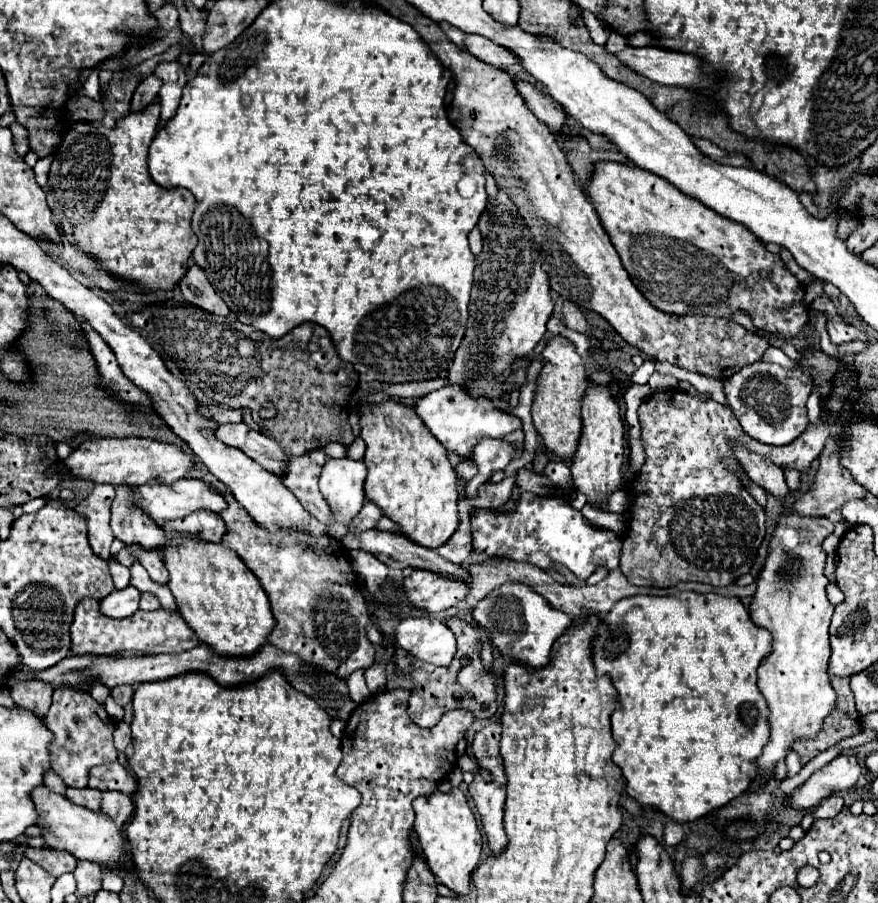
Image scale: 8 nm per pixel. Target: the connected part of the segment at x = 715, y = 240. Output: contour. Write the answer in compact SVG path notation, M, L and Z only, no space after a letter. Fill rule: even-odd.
M595 163L593 175L585 189L631 281L657 309L675 315L701 313L715 317L729 317L741 309L749 313L757 329L781 335L785 339L795 337L807 323L807 307L801 305L805 289L783 265L779 255L769 253L755 235L749 235L749 231L741 227L741 223L729 223L723 215L717 215L703 203L697 203L697 199L677 191L677 187L669 181L623 163Z

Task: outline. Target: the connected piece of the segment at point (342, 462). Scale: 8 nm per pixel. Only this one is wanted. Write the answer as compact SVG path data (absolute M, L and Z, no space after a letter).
M327 459L323 465L323 473L319 479L319 489L325 495L325 501L329 509L333 511L333 519L327 525L327 533L335 539L343 539L347 535L347 525L353 521L353 517L361 511L365 503L365 491L363 481L367 475L367 467L363 461L351 461L351 459Z

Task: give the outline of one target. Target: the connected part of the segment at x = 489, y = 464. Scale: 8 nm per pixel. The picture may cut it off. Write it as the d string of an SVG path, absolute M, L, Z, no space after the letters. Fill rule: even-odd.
M481 439L473 447L473 461L478 473L467 483L467 495L475 497L477 488L487 481L487 477L493 471L505 469L515 457L521 457L521 451L515 451L511 445L507 445L501 439Z

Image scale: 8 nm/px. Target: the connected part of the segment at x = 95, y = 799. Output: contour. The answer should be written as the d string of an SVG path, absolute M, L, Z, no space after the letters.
M67 789L65 791L65 797L75 803L75 805L81 805L81 807L87 807L91 811L99 811L99 801L101 801L101 791L97 789Z

